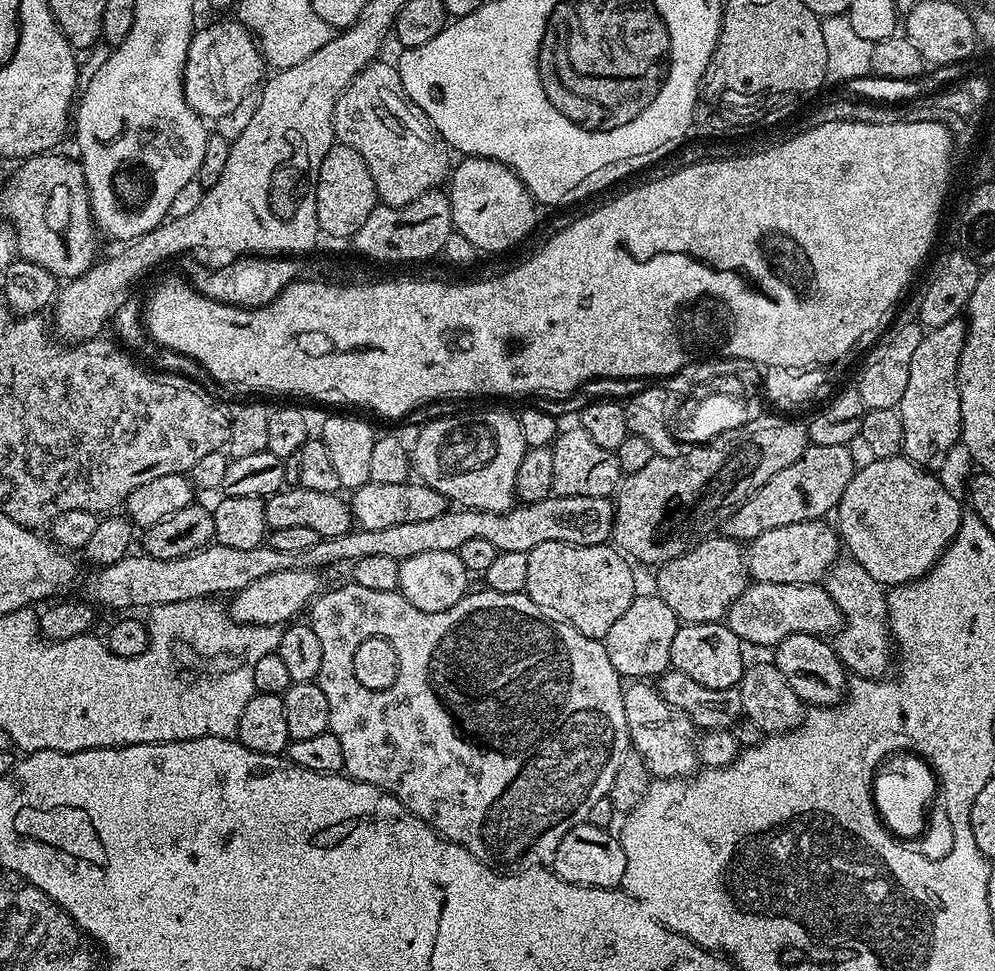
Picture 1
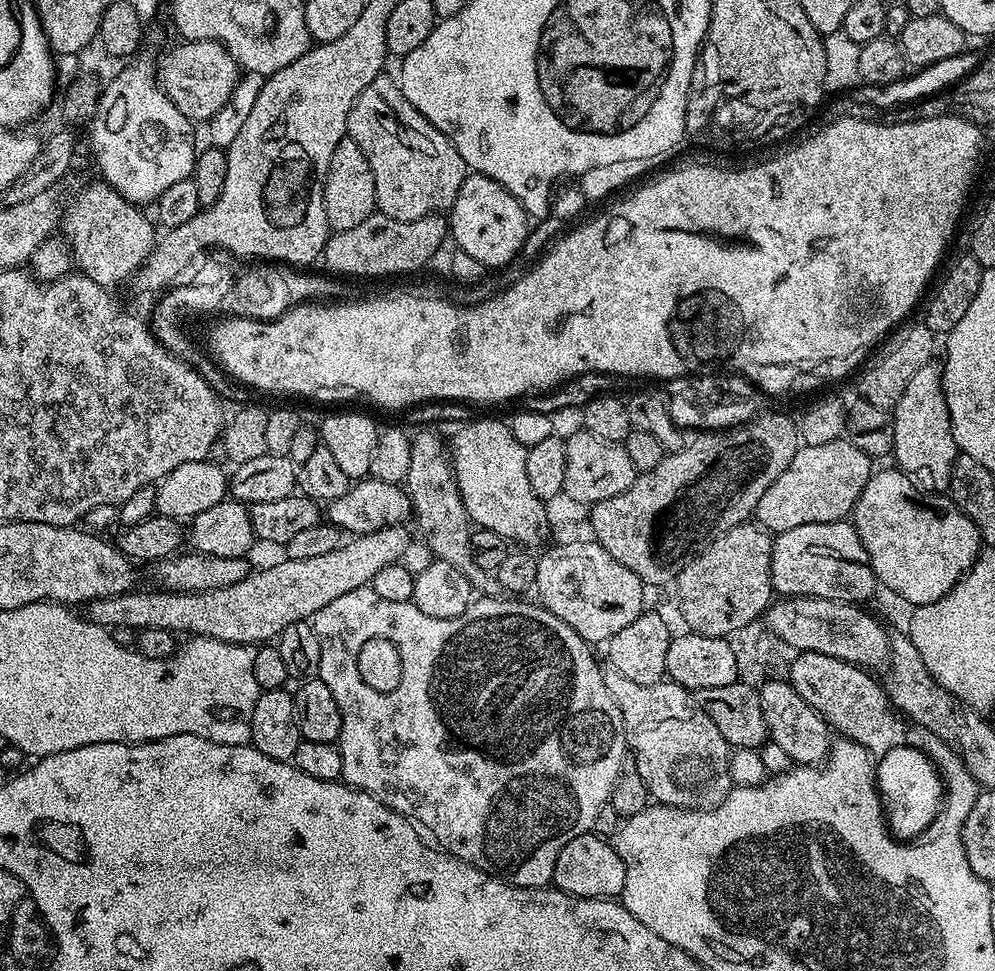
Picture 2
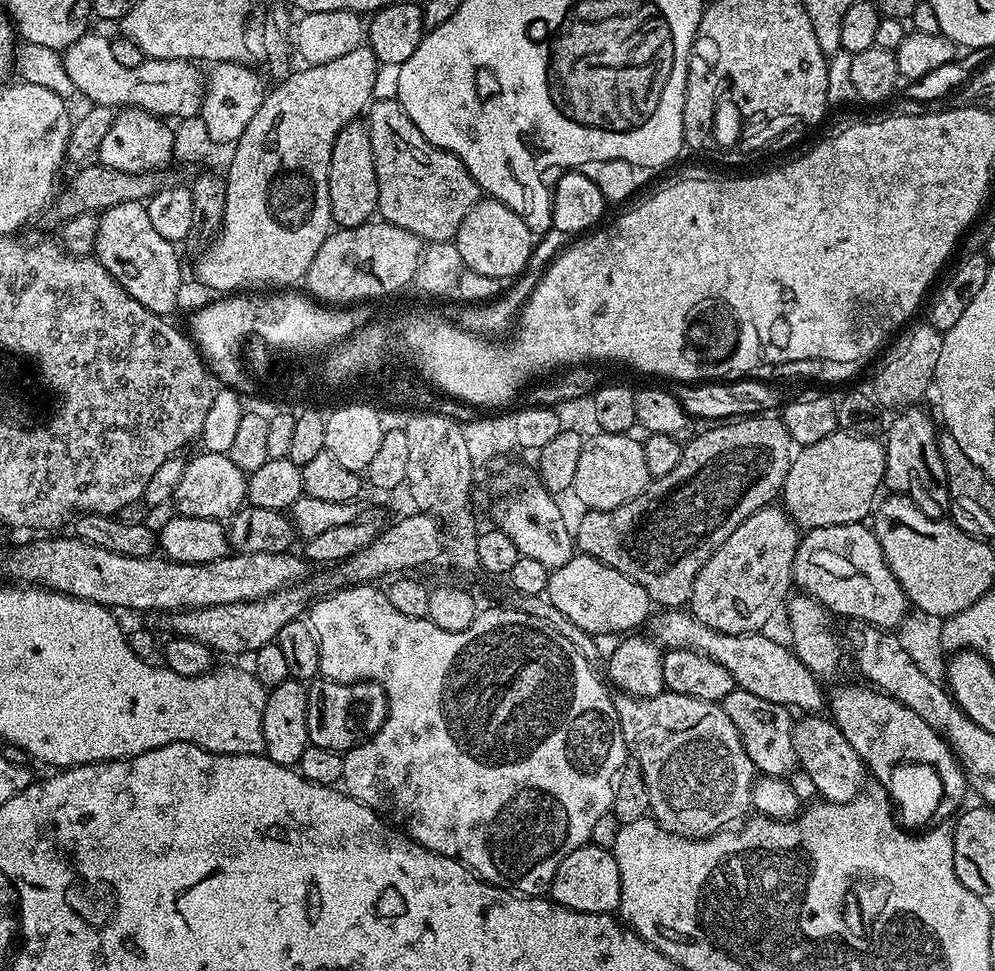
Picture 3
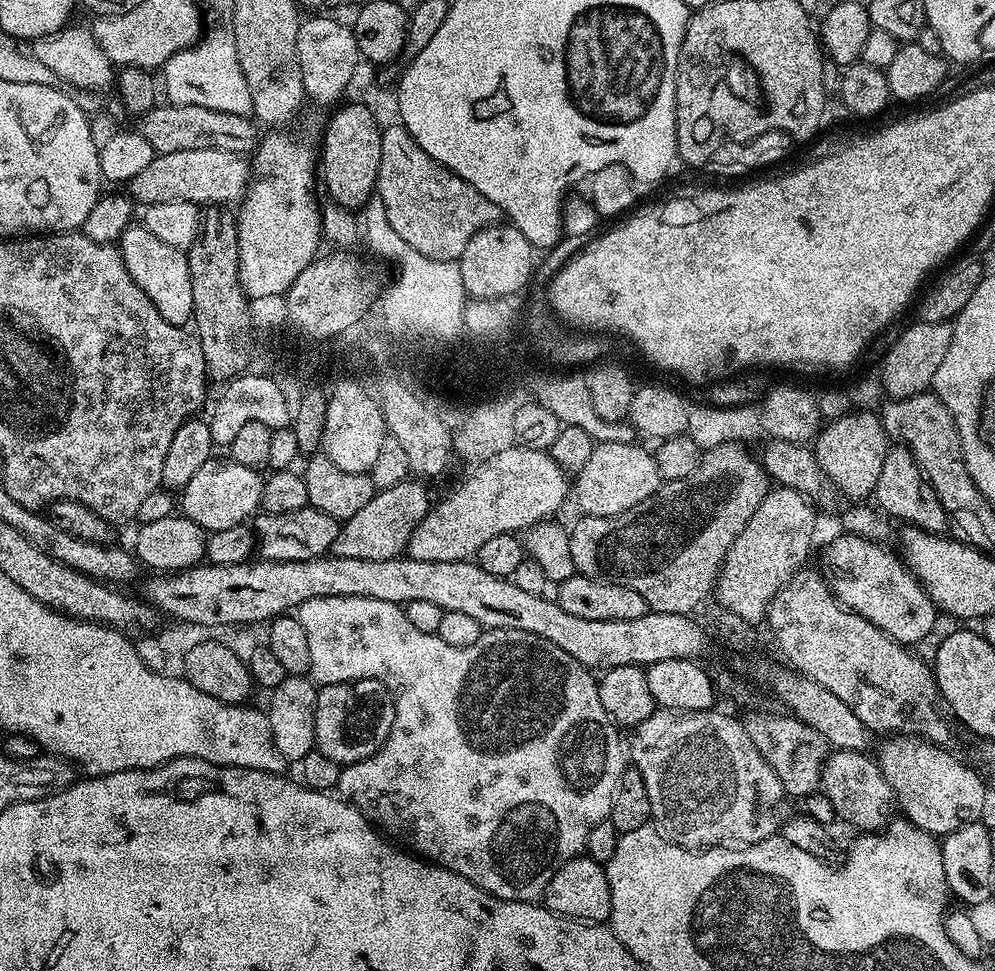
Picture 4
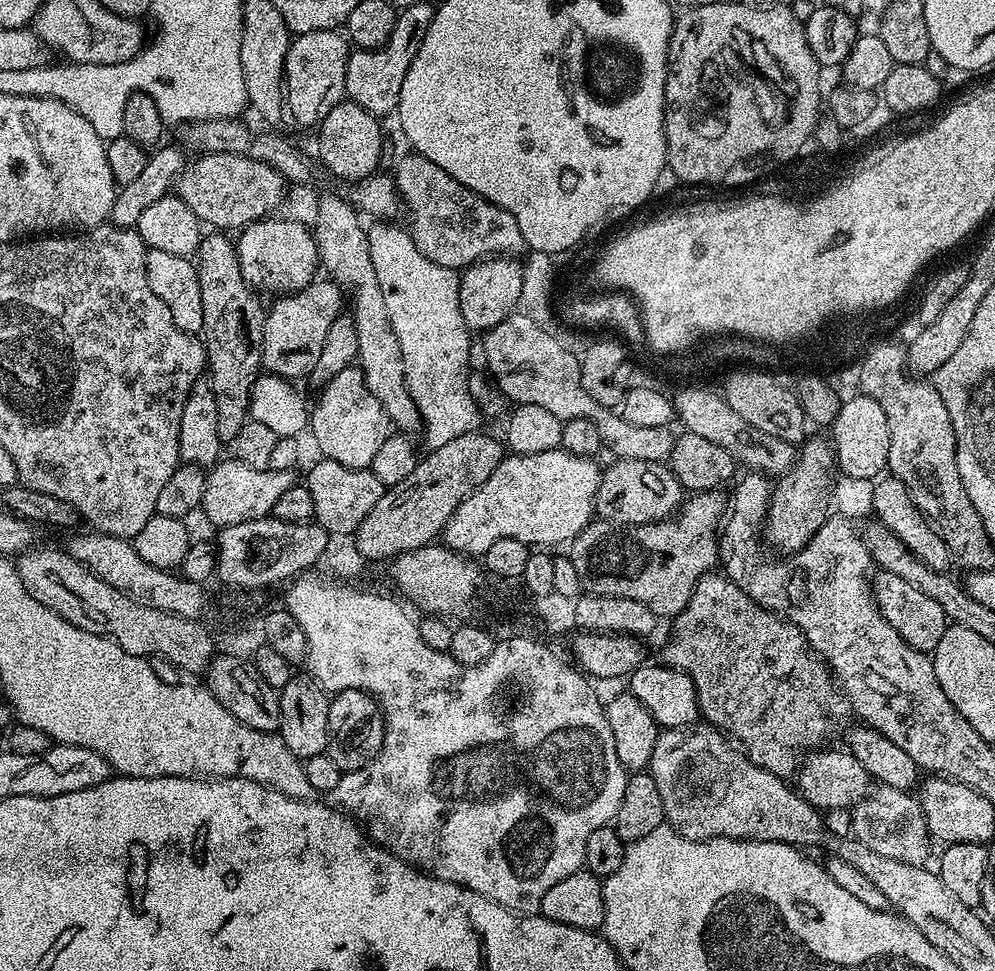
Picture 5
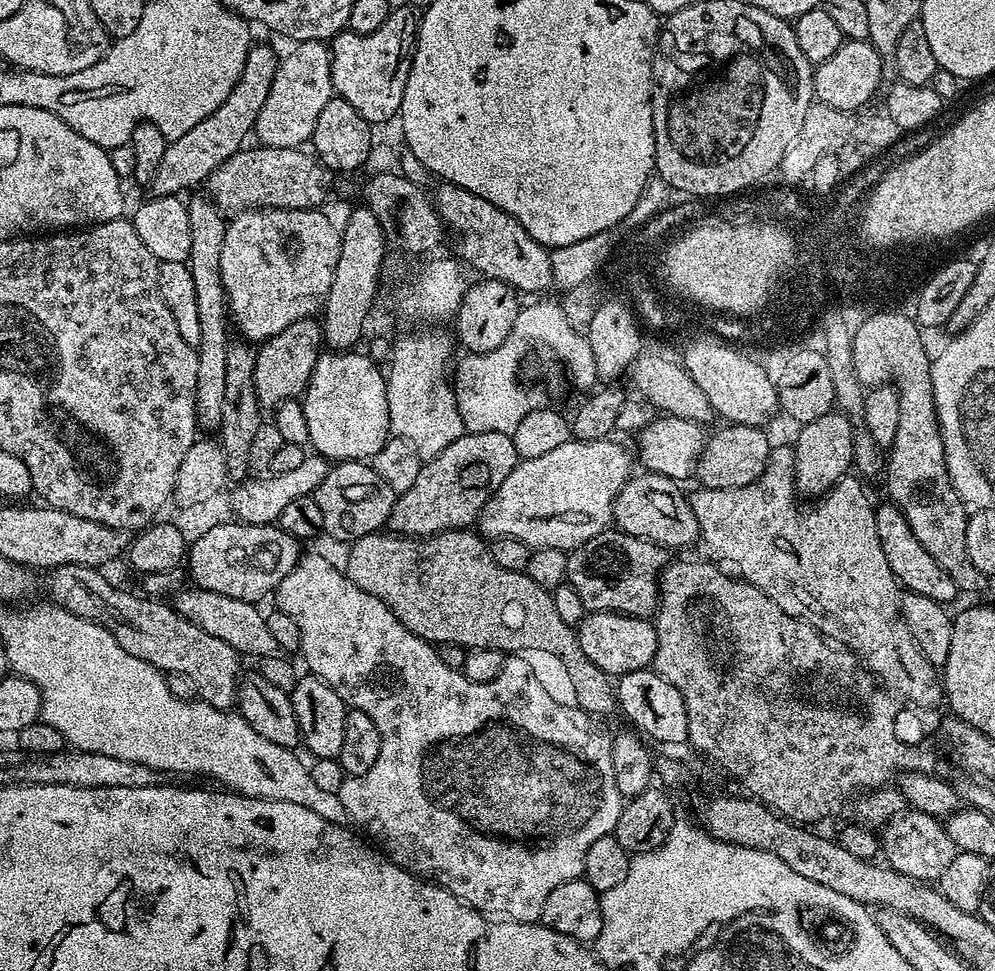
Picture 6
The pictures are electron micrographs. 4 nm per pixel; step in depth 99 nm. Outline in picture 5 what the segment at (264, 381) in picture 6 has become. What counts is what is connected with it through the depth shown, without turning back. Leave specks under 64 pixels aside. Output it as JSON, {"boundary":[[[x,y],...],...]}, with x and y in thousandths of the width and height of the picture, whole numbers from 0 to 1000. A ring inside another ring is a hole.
{"boundary":[[[319,286],[298,301],[282,304],[268,318],[265,326],[265,351],[263,352],[263,376],[266,384],[296,392],[296,387],[309,388],[316,381],[324,365],[324,352],[328,352],[328,340],[332,332],[344,323],[348,313],[343,294],[333,286]]]}

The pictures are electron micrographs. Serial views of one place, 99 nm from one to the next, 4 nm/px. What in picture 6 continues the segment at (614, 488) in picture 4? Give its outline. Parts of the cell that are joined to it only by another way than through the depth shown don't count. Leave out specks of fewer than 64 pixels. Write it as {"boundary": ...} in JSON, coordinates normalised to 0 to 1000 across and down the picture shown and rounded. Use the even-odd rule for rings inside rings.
{"boundary":[[[644,485],[632,490],[615,522],[618,543],[672,566],[691,564],[698,556],[701,559],[705,555],[702,533],[697,533],[694,514],[683,503],[680,495],[660,486]]]}

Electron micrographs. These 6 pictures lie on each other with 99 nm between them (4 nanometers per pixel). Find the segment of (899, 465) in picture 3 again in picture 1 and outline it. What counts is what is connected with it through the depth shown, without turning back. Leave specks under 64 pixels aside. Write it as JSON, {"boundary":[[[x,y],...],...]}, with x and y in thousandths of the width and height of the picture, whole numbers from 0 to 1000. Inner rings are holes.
{"boundary":[[[962,327],[951,332],[951,336],[930,341],[927,352],[923,352],[923,360],[919,360],[919,369],[915,372],[915,390],[911,393],[911,403],[907,405],[903,423],[907,430],[908,469],[923,479],[933,480],[937,474],[942,475],[965,453],[965,407],[961,390],[972,343],[972,333]]]}

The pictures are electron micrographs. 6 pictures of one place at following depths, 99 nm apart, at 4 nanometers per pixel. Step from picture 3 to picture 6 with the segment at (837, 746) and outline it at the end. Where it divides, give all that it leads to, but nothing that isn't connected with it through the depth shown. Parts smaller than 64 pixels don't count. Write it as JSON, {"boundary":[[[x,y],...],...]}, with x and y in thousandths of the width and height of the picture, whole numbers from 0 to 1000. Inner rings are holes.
{"boundary":[[[920,834],[910,835],[908,838],[899,840],[897,844],[893,844],[891,849],[887,850],[882,862],[891,893],[920,906],[930,908],[944,907],[951,892],[955,892],[955,888],[959,888],[963,876],[961,868],[955,863],[952,852],[942,841]]]}

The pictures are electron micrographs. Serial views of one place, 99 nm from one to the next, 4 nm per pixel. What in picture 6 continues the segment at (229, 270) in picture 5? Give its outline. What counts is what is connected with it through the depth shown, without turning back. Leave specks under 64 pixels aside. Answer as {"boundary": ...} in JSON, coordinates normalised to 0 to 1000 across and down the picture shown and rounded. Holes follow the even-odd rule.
{"boundary":[[[230,353],[227,365],[227,406],[223,410],[223,435],[219,442],[219,456],[226,468],[229,489],[237,496],[246,493],[248,486],[245,485],[250,485],[251,458],[263,435],[263,417],[255,402],[257,365],[252,353],[240,353]]]}

